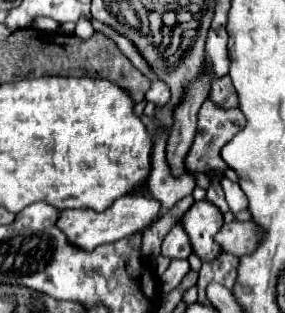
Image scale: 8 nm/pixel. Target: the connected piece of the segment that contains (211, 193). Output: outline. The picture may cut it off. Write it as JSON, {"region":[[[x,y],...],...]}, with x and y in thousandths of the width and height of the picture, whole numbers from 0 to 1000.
{"region":[[[740,581],[723,610],[723,636],[758,655],[779,684],[804,674],[804,658],[789,639],[786,613],[768,581]]]}

